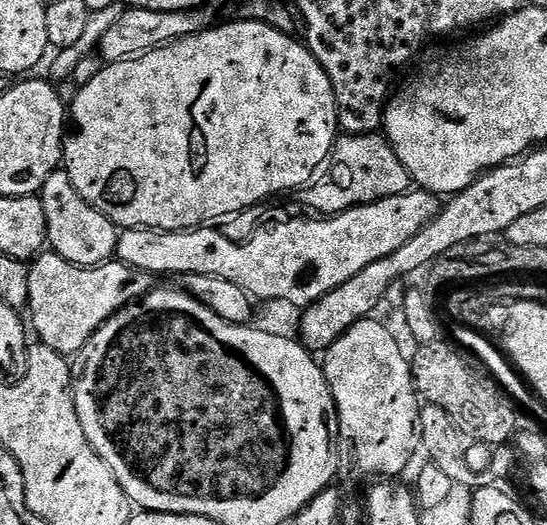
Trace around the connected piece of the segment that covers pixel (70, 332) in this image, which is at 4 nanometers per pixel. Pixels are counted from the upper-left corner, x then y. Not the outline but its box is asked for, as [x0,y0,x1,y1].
[28,251,156,355]

